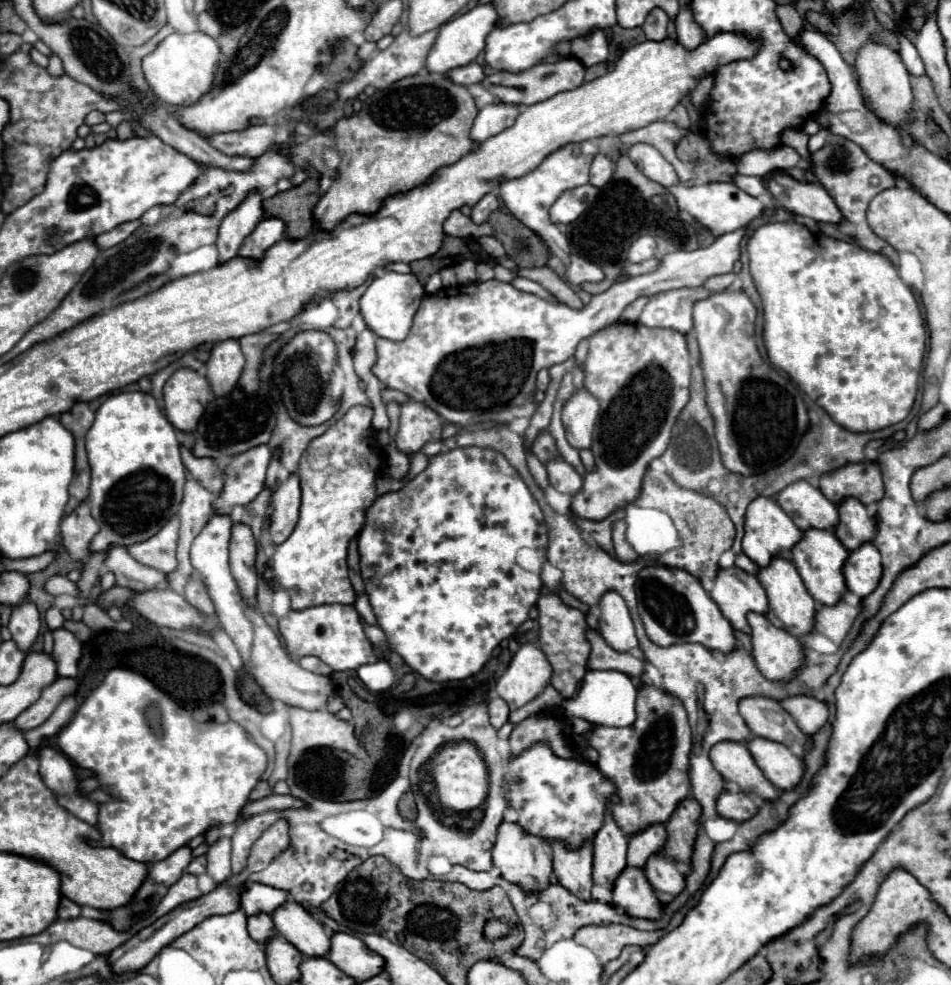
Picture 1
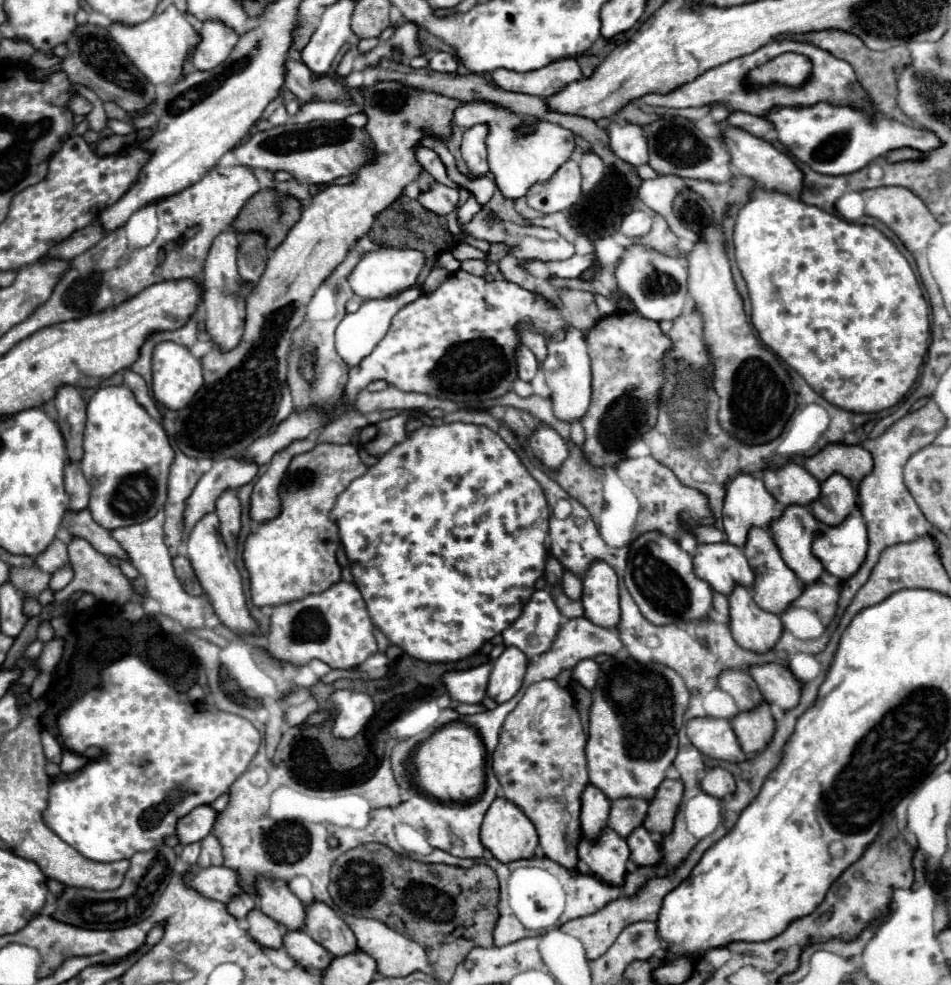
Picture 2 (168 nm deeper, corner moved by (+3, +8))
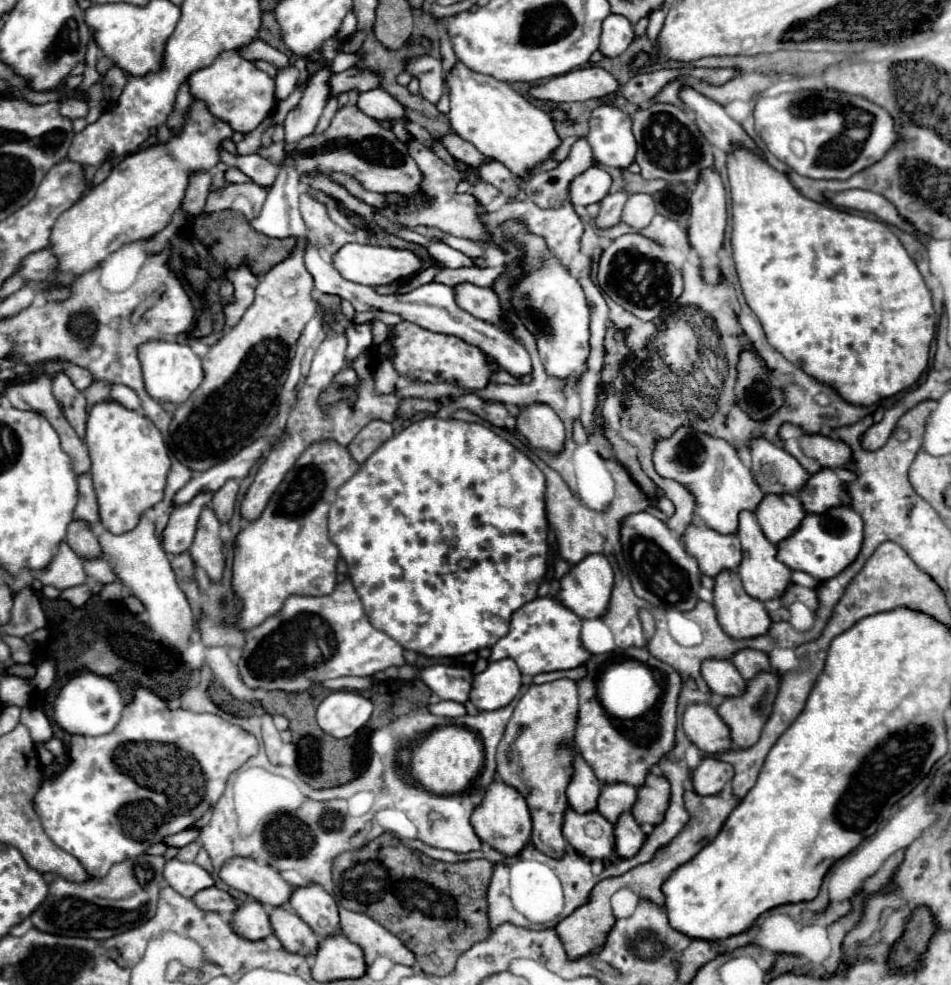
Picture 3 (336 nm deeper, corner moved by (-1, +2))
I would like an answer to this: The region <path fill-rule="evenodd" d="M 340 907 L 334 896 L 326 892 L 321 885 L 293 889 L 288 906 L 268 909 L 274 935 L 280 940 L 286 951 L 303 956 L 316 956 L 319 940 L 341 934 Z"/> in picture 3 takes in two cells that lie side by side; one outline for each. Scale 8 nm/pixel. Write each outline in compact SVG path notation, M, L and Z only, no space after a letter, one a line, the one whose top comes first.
M321 885L293 889L288 907L310 926L319 940L341 934L340 907Z
M288 906L268 909L274 935L286 951L316 956L319 938Z

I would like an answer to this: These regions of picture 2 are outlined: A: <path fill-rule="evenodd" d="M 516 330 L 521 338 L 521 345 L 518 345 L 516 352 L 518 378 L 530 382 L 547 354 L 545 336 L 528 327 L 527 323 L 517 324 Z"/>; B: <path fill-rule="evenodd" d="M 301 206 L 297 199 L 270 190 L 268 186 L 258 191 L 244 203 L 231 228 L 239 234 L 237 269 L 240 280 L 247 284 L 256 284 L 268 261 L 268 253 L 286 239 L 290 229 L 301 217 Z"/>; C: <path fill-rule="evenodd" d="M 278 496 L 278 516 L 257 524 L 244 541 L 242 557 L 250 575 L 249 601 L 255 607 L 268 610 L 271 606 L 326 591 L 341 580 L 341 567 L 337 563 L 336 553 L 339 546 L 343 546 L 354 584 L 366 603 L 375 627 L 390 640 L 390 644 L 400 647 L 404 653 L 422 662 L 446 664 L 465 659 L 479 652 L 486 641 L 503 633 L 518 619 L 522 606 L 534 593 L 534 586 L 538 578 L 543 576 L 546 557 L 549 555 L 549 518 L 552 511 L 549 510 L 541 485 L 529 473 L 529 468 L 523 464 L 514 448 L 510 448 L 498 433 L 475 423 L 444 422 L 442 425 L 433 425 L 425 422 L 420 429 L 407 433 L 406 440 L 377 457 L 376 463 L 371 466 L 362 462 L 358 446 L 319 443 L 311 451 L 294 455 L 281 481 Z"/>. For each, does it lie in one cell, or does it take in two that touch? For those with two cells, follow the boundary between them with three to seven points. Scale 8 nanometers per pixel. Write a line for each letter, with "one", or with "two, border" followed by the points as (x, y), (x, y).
A: two, border (521, 345), (523, 344), (540, 364)
B: two, border (239, 236), (246, 232), (259, 233), (264, 238), (265, 248), (268, 252)
C: two, border (367, 466), (365, 471), (337, 496), (329, 511), (329, 518), (337, 527), (341, 545)

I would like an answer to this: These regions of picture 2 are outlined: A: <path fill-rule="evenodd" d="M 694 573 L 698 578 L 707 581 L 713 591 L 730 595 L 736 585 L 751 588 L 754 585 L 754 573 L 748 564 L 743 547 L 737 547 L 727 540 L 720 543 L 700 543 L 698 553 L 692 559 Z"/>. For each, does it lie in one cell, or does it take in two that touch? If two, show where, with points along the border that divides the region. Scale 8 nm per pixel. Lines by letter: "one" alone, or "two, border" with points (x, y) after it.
A: one

